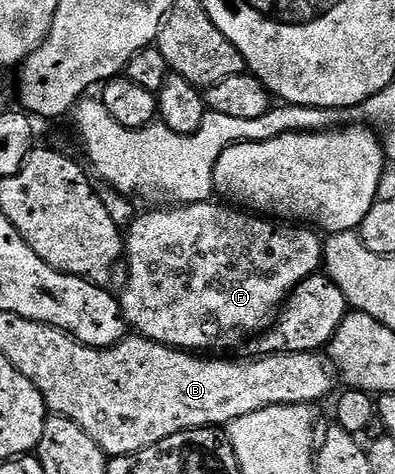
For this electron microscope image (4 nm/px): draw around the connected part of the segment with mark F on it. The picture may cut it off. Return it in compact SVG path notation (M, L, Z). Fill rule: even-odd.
M215 200L199 201L193 205L180 203L172 207L176 209L156 209L153 213L141 212L136 221L127 226L126 265L128 261L128 278L124 281L124 290L119 290L118 300L124 312L124 320L139 336L163 345L169 345L171 349L208 351L211 345L216 345L219 341L228 341L231 337L244 337L247 333L259 334L273 320L277 310L287 301L292 288L321 268L324 260L324 246L319 232L308 227L301 227L296 223L277 223L275 220L253 215L243 208L233 207L228 203L216 204Z

